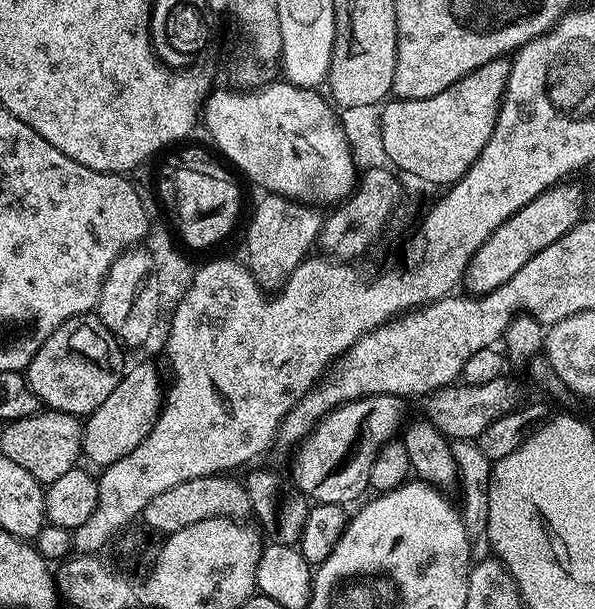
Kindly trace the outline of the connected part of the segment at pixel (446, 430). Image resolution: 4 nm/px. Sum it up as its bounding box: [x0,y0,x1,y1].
[426,374,520,442]

